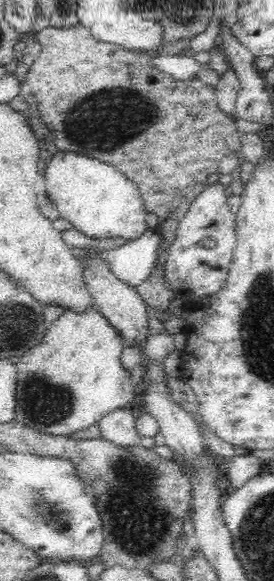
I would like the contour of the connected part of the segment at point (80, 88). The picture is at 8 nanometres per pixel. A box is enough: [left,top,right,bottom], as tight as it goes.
[27,21,241,314]

